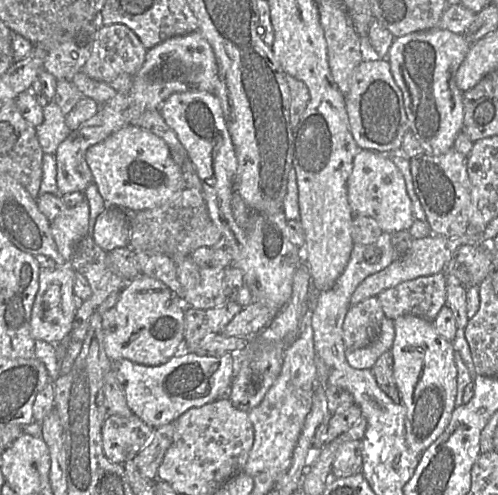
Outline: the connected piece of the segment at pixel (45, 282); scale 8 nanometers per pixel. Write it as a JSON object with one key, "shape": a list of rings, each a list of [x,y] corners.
{"shape":[[[70,262],[57,266],[55,269],[41,268],[39,273],[39,288],[30,316],[30,334],[36,340],[46,341],[51,344],[58,344],[67,341],[73,327],[76,309],[79,301],[74,296],[75,271]]]}

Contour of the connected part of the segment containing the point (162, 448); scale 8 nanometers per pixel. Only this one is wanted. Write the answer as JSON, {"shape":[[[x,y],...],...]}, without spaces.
{"shape":[[[175,422],[155,429],[150,441],[133,458],[139,472],[146,479],[157,479],[158,467],[172,442],[174,429]]]}

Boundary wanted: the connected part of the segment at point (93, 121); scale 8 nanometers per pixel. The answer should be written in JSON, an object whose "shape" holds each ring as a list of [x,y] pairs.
{"shape":[[[196,30],[185,35],[173,36],[147,50],[145,61],[132,76],[132,86],[127,94],[117,94],[101,104],[97,113],[70,132],[55,153],[56,184],[58,195],[84,192],[93,182],[86,162],[89,147],[103,141],[146,111],[159,109],[173,93],[206,91],[213,93],[218,83],[218,66],[212,47]]]}

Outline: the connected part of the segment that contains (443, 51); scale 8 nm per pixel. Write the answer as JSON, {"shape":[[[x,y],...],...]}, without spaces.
{"shape":[[[438,27],[395,38],[387,61],[395,83],[403,95],[408,131],[417,139],[424,153],[438,156],[454,147],[463,127],[463,92],[456,85],[456,72],[471,46],[462,34]]]}

